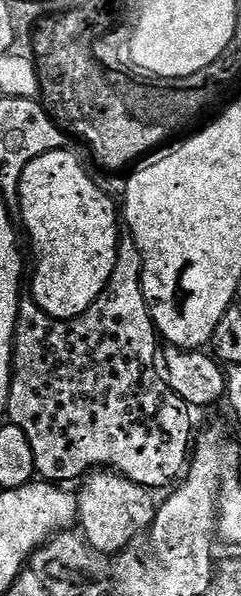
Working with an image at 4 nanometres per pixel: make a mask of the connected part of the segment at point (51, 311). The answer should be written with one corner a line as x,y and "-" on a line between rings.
65,149
62,151
42,153
42,157
34,157
34,161
30,161
30,165
26,165
26,169
20,178
19,218
21,220
24,219
24,227
28,230
29,237
32,238
32,251
36,254
36,272
32,275
32,292
30,292
32,302
38,304
52,319
79,319
80,314
83,313
87,307
90,307
92,302
106,289
106,285
110,281
110,277
116,268
118,249
120,248
120,232
122,230
122,223
118,218
117,204
115,207
115,205
112,204
111,197
88,176
87,169
80,164
79,157
72,152
72,149

